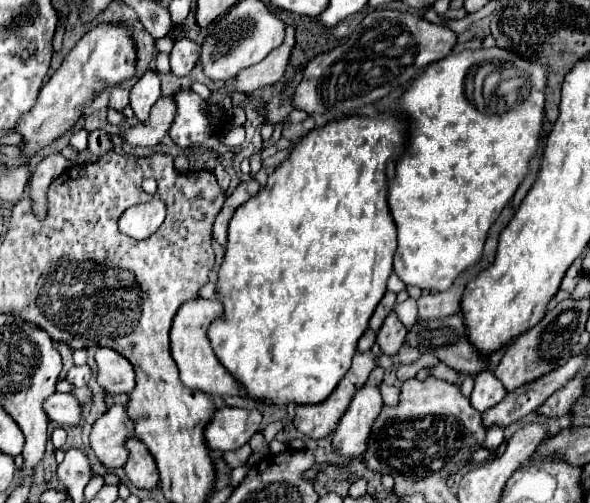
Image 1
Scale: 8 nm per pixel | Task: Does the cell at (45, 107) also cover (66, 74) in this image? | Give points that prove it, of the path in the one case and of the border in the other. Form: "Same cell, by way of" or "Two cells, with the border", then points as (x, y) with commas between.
Same cell, by way of (55, 111)

